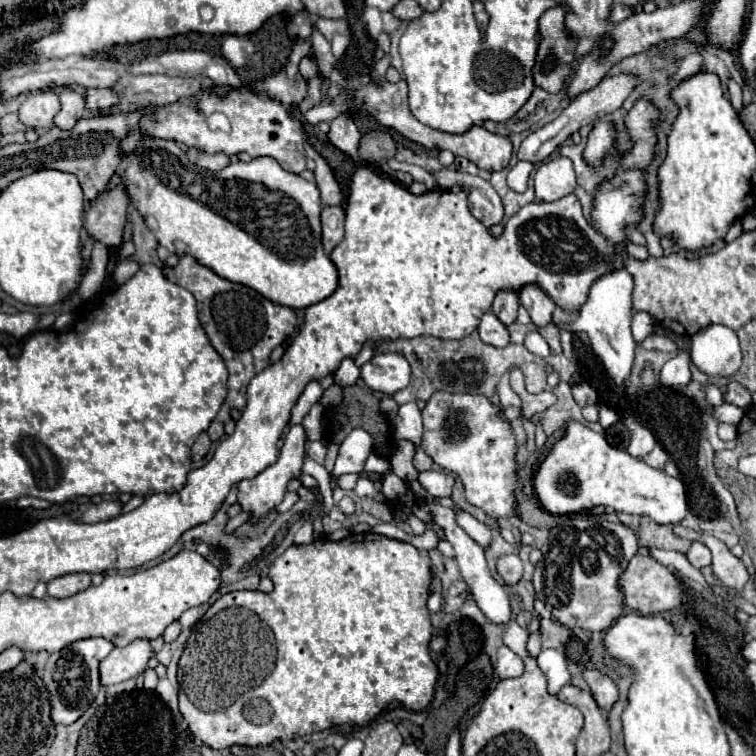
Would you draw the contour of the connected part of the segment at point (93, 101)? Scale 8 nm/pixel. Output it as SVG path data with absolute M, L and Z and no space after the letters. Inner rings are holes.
M87 88L85 94L85 108L89 112L107 112L111 110L115 104L119 104L119 92L115 92L113 88Z

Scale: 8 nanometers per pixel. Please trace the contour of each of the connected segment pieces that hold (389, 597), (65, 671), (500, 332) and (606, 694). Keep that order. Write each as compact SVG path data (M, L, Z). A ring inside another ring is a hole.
M369 532L369 534L351 534L345 540L315 540L303 546L289 546L269 568L269 578L275 584L275 590L269 594L257 590L229 592L223 594L215 604L209 606L205 616L197 622L195 632L191 632L185 652L179 660L179 710L189 724L189 730L209 748L231 748L231 746L267 746L275 740L291 740L297 736L307 736L313 732L323 732L325 728L353 722L367 724L373 720L391 700L398 700L411 710L423 710L433 700L433 688L437 682L437 666L429 656L431 640L431 620L427 610L429 580L431 580L431 560L423 556L413 544L391 540L387 536Z
M93 636L87 640L75 640L63 648L63 652L53 652L45 664L43 680L51 694L51 720L55 724L71 724L75 722L93 702L99 692L99 662L113 650L111 640L103 640L103 636Z
M491 312L483 314L477 332L479 332L479 336L485 344L491 344L491 346L497 346L497 348L503 348L503 346L509 344L507 328Z
M583 670L583 678L589 684L589 690L591 690L595 702L599 704L599 708L609 710L615 704L617 694L619 694L615 682L609 676L601 674L599 670Z

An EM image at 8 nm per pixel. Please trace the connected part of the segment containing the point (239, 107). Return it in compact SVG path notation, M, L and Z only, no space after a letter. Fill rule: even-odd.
M211 88L201 90L193 98L181 98L173 104L165 106L143 106L137 110L141 114L139 128L151 136L175 140L189 148L199 148L201 152L223 152L227 156L247 152L251 158L259 156L271 156L279 162L279 166L287 172L303 172L305 170L305 136L301 122L293 118L287 108L267 96L259 96L255 92L243 90L243 88L231 88L225 94L215 94ZM211 114L223 114L231 130L213 130L209 126Z

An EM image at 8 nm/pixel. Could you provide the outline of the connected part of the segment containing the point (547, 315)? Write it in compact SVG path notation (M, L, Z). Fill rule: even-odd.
M523 286L519 290L519 300L521 304L527 308L533 324L537 328L543 328L547 324L551 324L551 318L553 318L553 310L555 310L555 304L553 300L537 286Z

